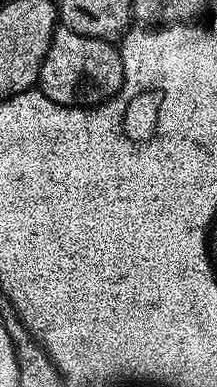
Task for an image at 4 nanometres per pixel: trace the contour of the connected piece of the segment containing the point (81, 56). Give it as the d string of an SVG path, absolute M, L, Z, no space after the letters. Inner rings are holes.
M60 26L53 34L50 50L42 62L38 88L39 91L46 94L46 98L50 98L55 104L65 104L67 108L91 108L97 104L105 104L113 96L118 95L123 81L122 58L120 49L115 43L90 38L86 34L78 34L74 30Z

